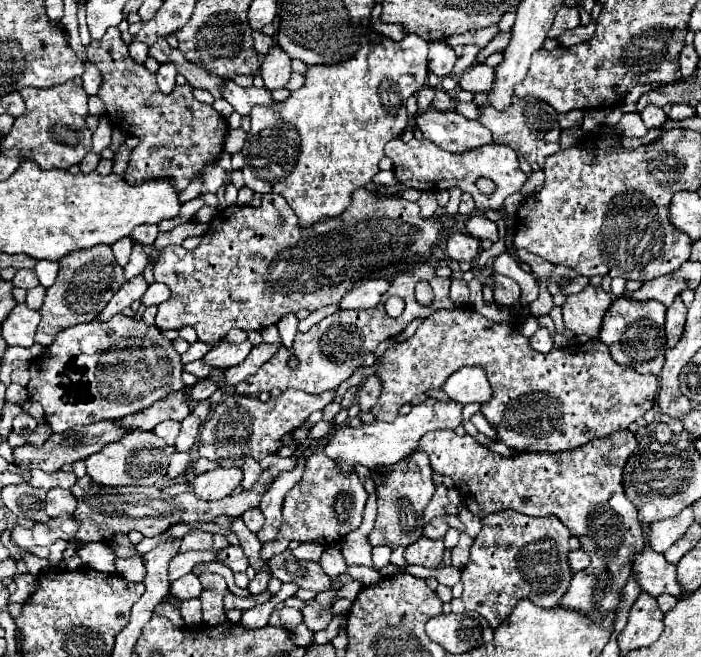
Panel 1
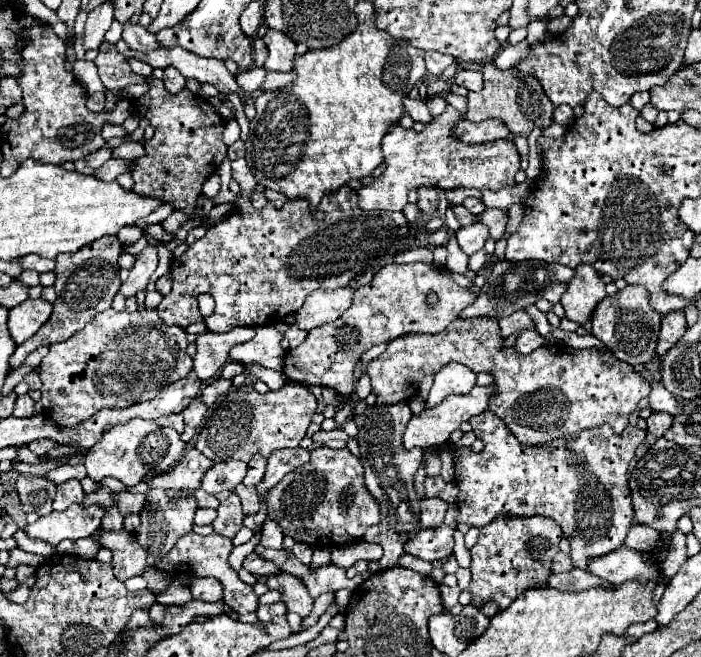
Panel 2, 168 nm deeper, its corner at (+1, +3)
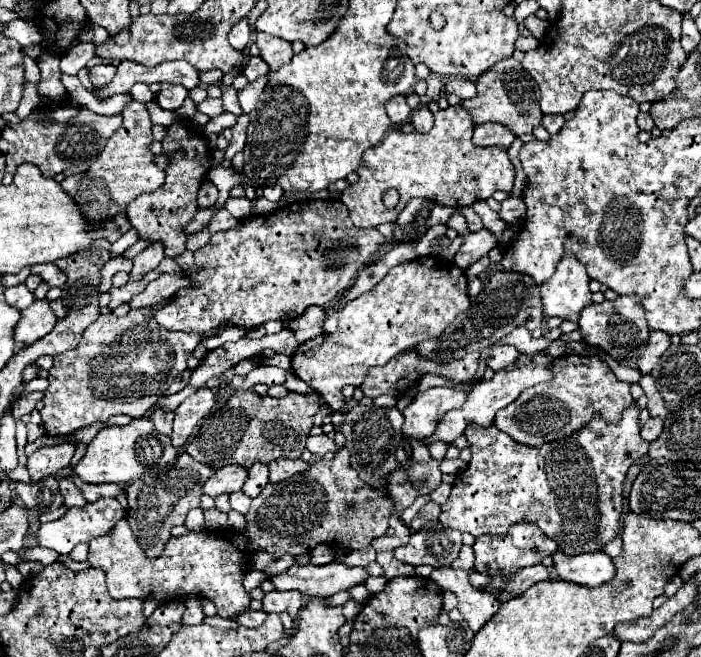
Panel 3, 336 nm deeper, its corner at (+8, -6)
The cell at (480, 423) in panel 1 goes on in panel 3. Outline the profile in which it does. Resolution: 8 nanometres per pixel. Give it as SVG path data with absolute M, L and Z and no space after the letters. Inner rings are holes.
M635 403L617 425L595 417L571 437L541 447L519 445L493 425L469 425L465 437L473 457L467 469L455 477L451 495L441 505L439 521L473 537L485 533L505 535L513 523L529 521L557 541L559 549L569 557L601 551L605 543L619 535L625 473L649 449L649 443L639 435L639 409Z

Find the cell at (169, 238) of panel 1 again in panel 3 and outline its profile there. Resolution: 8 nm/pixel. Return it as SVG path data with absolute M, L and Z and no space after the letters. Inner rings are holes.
M123 255L111 257L103 265L103 269L101 269L101 285L99 285L99 291L109 291L111 289L111 277L113 277L115 271L127 271L129 273L131 267L133 267L133 259L127 259Z

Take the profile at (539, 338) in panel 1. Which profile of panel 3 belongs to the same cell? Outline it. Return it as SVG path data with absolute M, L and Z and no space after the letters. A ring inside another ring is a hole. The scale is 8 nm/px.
M501 345L501 347L495 347L495 349L491 351L491 357L489 357L487 365L489 365L493 371L499 371L499 369L505 369L507 365L515 363L515 359L519 359L519 357L521 357L521 353L519 353L515 347L511 347L511 345Z

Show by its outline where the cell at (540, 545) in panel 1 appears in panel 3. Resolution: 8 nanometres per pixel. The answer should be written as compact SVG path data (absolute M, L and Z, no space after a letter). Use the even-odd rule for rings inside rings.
M515 523L507 535L483 535L475 539L473 545L475 551L475 571L487 573L489 577L505 577L509 579L511 575L519 573L521 569L529 565L539 565L547 555L553 555L557 551L557 543L549 539L535 523Z

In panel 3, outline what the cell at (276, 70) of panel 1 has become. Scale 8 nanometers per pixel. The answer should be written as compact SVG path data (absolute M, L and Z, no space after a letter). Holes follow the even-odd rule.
M257 33L255 43L261 51L261 59L269 65L269 71L279 71L293 57L291 43L279 39L279 37L271 37L267 33Z

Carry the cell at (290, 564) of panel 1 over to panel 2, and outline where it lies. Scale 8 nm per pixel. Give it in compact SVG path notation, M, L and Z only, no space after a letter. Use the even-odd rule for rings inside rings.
M266 520L264 526L262 526L260 544L262 544L264 548L282 550L282 540L284 540L284 534L282 534L282 530L278 528L278 524L276 524L274 520Z

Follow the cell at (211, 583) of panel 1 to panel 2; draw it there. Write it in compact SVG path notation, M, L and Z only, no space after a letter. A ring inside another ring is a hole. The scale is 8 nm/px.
M192 576L188 580L188 586L190 586L190 592L192 592L194 600L202 600L202 602L218 602L218 600L222 600L222 586L214 578Z

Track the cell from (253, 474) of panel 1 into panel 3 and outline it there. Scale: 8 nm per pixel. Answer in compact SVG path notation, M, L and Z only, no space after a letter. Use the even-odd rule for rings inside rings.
M253 463L253 467L249 469L249 477L243 485L243 493L247 497L257 497L261 493L261 489L269 483L269 471L267 471L267 465L263 463Z

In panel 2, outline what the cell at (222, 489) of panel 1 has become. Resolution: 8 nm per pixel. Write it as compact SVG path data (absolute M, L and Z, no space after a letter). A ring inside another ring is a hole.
M240 460L230 462L218 462L214 464L202 478L202 490L216 494L222 490L234 490L246 476L248 464Z

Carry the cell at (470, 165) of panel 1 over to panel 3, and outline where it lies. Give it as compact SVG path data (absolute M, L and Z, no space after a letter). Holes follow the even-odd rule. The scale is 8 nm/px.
M447 107L445 111L435 113L435 125L429 133L403 133L399 129L393 129L387 133L387 137L375 145L373 149L367 149L363 155L363 165L359 167L357 175L359 181L349 185L341 193L341 203L347 205L349 217L353 225L357 227L377 227L381 223L389 223L397 219L397 213L407 205L413 197L423 197L439 205L449 205L453 209L471 205L475 201L489 199L495 191L511 193L513 181L515 181L515 167L507 157L507 151L503 147L475 147L471 143L475 123L465 109L459 107ZM387 189L395 189L399 193L399 203L389 209L383 205L383 195Z

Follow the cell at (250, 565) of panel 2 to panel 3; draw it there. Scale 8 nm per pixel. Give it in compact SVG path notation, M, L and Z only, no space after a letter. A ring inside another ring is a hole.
M329 563L329 565L293 565L279 575L267 575L267 579L279 591L297 589L309 597L329 597L333 593L345 591L351 585L363 583L367 573L363 567L345 567L343 563Z

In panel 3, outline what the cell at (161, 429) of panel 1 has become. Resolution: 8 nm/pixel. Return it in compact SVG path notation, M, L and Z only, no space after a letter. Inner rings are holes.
M155 411L151 415L151 421L159 433L163 433L163 435L173 433L173 413L171 411Z

